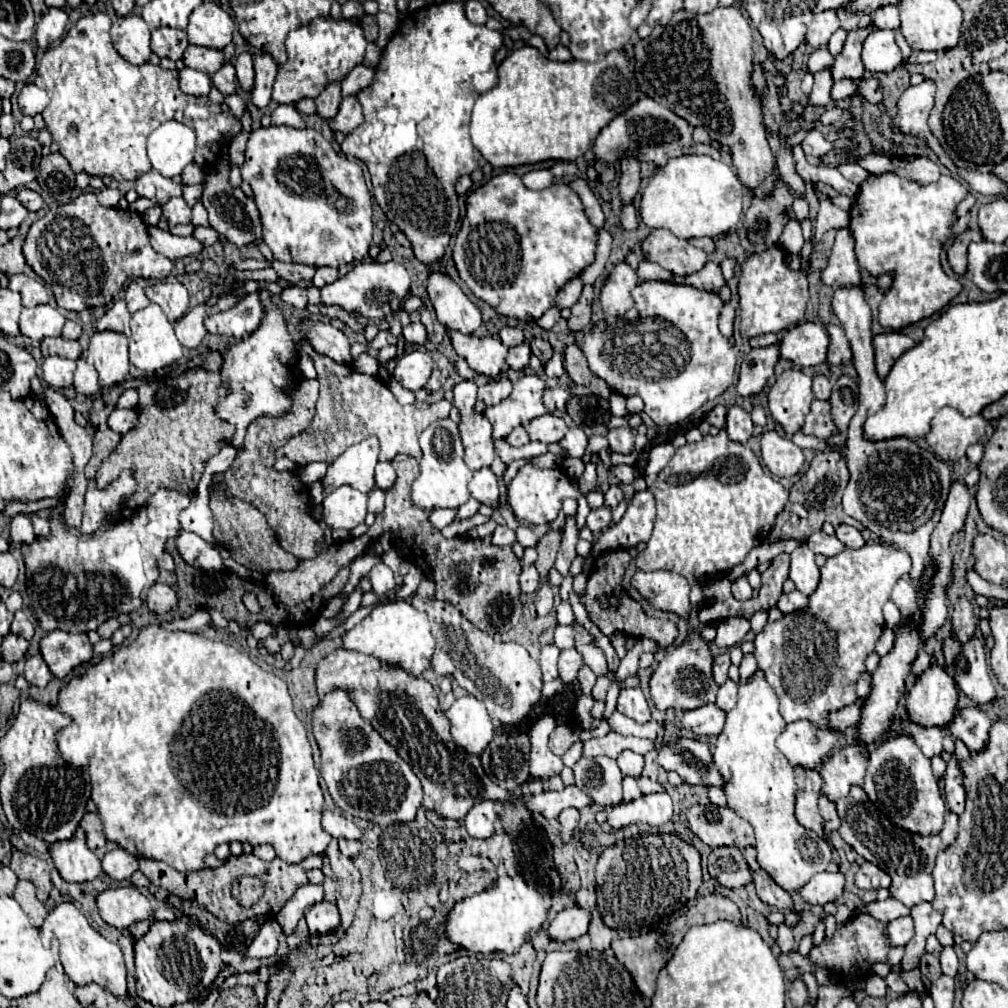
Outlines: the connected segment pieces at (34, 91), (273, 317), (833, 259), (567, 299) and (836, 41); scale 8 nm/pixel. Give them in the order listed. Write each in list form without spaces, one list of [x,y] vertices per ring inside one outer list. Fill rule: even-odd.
[[[25,84],[19,92],[19,108],[27,116],[35,116],[43,112],[43,108],[49,104],[49,94],[41,90],[35,84]]]
[[[271,300],[265,302],[265,318],[261,326],[239,344],[229,346],[223,352],[223,380],[231,388],[229,396],[219,402],[217,414],[231,422],[237,430],[233,436],[233,446],[239,450],[243,446],[243,436],[247,426],[263,414],[281,416],[291,408],[291,392],[299,384],[297,372],[297,352],[293,348],[293,340],[285,328],[285,318],[281,308],[277,308]]]
[[[841,228],[841,252],[831,252],[829,266],[823,272],[823,284],[829,284],[831,288],[861,288],[863,284],[853,234],[849,234],[847,228]]]
[[[573,278],[569,280],[557,294],[557,300],[555,300],[555,306],[557,308],[571,308],[579,296],[581,296],[581,290],[583,290],[583,282],[581,278]]]
[[[837,30],[837,32],[831,36],[831,40],[829,40],[829,50],[831,50],[833,56],[837,56],[837,54],[841,52],[845,38],[847,38],[847,32],[845,32],[845,30]]]

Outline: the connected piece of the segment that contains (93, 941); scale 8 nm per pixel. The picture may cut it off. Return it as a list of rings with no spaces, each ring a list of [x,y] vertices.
[[[63,902],[51,910],[51,914],[45,918],[41,932],[53,932],[53,936],[61,944],[61,964],[65,974],[69,976],[71,982],[77,986],[87,986],[91,982],[103,986],[107,992],[113,996],[129,998],[127,994],[127,982],[125,982],[125,960],[123,952],[117,944],[105,940],[91,924],[87,922],[85,914],[75,908],[71,902]]]

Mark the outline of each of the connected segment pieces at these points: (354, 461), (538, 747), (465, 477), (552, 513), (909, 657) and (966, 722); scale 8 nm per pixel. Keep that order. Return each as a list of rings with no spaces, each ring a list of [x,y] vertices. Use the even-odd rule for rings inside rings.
[[[375,436],[365,438],[359,444],[347,448],[327,470],[323,482],[325,492],[333,492],[335,488],[347,484],[361,492],[371,492],[375,488],[373,470],[377,464],[379,440]]]
[[[551,714],[543,716],[529,732],[529,740],[531,740],[531,754],[529,754],[529,766],[531,766],[531,776],[539,778],[539,780],[547,780],[551,776],[557,776],[563,768],[563,762],[559,756],[555,756],[549,748],[547,748],[547,740],[549,734],[553,732],[553,728],[557,726],[555,718]]]
[[[449,418],[429,424],[421,434],[419,444],[423,450],[423,458],[419,462],[419,476],[415,478],[413,488],[411,488],[413,504],[423,510],[459,508],[461,504],[465,504],[469,500],[467,484],[473,472],[463,462],[463,446],[461,446],[457,424]]]
[[[525,464],[519,468],[517,476],[509,484],[509,504],[513,508],[513,514],[517,520],[523,520],[529,524],[553,522],[561,510],[561,502],[567,496],[569,498],[577,496],[577,484],[559,468],[545,470],[545,468],[533,466],[533,464]]]
[[[905,624],[905,626],[897,628],[893,650],[885,658],[881,658],[881,664],[873,674],[873,690],[871,690],[869,698],[865,700],[861,722],[857,726],[857,740],[859,742],[873,744],[893,724],[897,708],[899,708],[899,700],[905,694],[905,680],[911,674],[911,662],[915,660],[919,648],[921,648],[921,636],[919,636],[919,630],[917,630],[915,624]]]
[[[977,706],[957,712],[955,720],[949,724],[949,732],[955,738],[959,738],[973,754],[985,750],[989,742],[989,728],[991,728],[989,716]]]

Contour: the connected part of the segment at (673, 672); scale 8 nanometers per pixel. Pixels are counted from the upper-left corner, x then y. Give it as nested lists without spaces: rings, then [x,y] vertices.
[[[691,632],[687,642],[683,646],[673,648],[673,652],[669,652],[657,664],[657,668],[653,672],[649,686],[651,686],[651,698],[653,698],[655,706],[659,710],[667,710],[667,708],[693,710],[693,708],[699,708],[707,702],[715,702],[719,686],[713,680],[711,664],[713,664],[713,658],[711,658],[707,642],[699,634]]]

